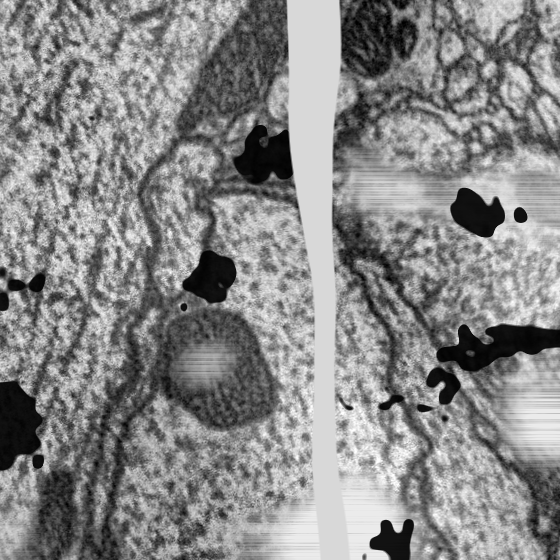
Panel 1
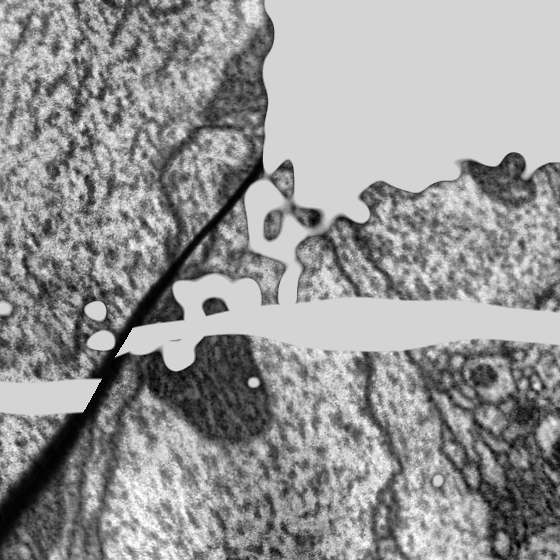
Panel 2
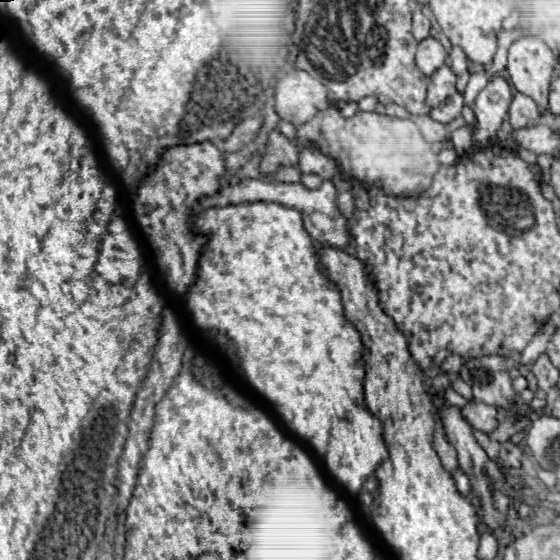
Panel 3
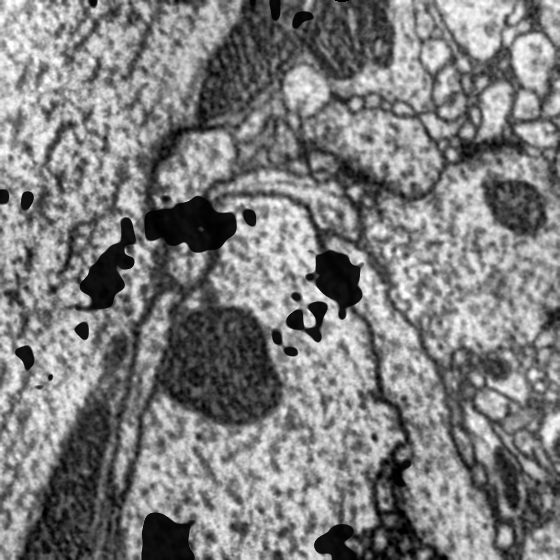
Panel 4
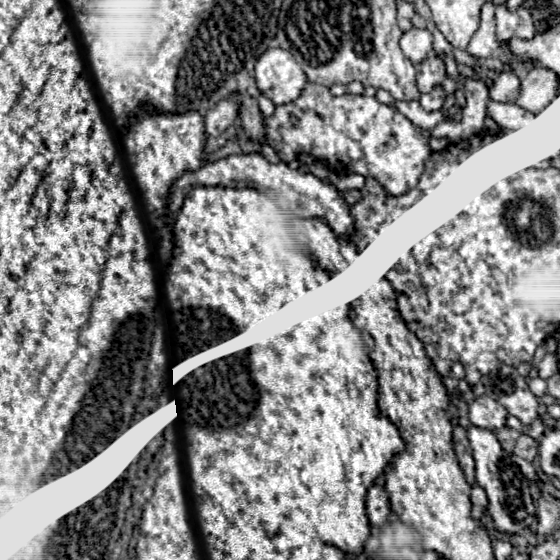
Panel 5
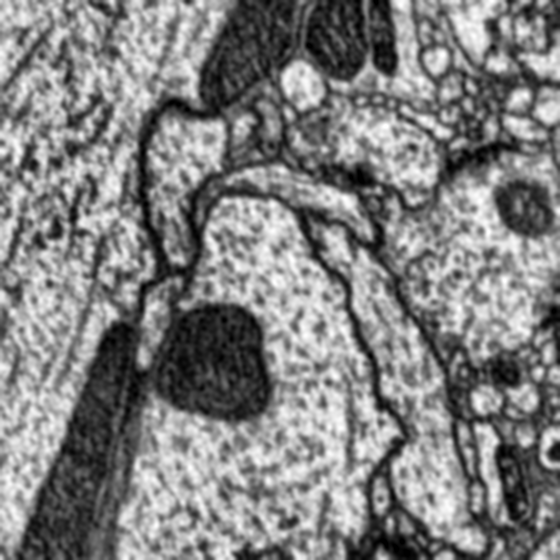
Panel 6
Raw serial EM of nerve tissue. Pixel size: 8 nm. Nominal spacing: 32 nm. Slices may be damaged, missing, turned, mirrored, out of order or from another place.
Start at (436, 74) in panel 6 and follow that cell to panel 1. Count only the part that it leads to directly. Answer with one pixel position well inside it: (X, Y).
(452, 48)

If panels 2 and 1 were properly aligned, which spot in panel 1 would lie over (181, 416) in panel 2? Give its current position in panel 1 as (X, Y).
(190, 414)

